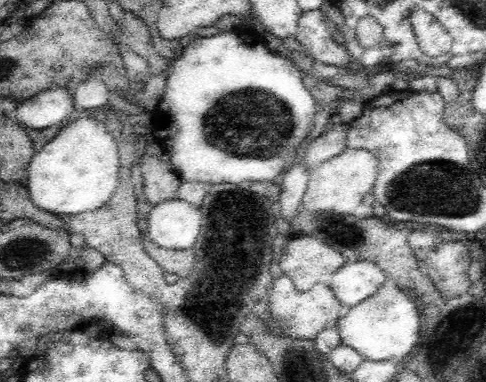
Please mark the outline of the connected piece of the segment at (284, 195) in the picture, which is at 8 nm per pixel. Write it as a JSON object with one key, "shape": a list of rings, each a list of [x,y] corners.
{"shape":[[[301,161],[292,165],[290,170],[280,178],[282,190],[280,190],[276,202],[279,204],[281,217],[286,221],[290,222],[300,212],[309,174],[310,171]]]}

